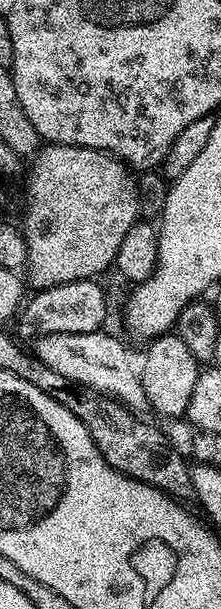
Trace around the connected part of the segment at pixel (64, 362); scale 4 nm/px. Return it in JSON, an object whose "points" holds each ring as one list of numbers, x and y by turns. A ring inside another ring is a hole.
{"points":[[108,331,98,333,45,333,38,338,34,353,38,360,49,366,57,375,65,375,65,379,77,379,77,383,85,383,87,387,93,387,98,393,105,393,109,397,114,397,116,401,127,406,132,411,143,411,148,408,147,396,143,390,142,376,131,366,131,357,127,354,127,349]]}

